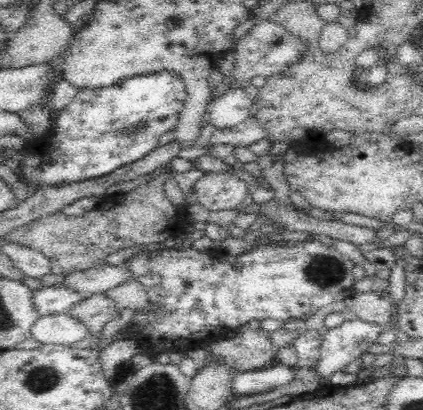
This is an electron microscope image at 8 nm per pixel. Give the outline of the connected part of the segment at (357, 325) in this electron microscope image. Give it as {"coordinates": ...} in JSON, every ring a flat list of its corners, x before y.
{"coordinates":[[361,318,347,320,341,325,328,329,322,338,319,364,316,372,322,376,324,385,330,384,329,378,343,367,378,343,382,329,375,322]]}

